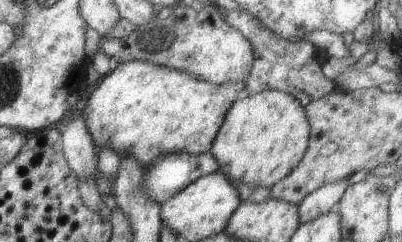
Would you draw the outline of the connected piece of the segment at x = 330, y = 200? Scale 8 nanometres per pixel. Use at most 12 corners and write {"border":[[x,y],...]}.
{"border":[[348,181],[326,183],[299,205],[300,225],[337,208]]}

